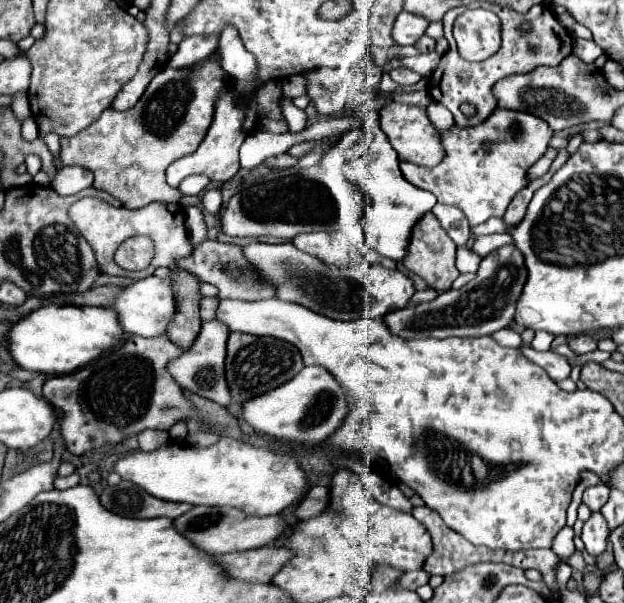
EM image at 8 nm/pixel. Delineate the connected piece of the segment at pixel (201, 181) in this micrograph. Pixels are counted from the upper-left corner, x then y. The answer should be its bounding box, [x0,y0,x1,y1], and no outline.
[179,176,209,196]

